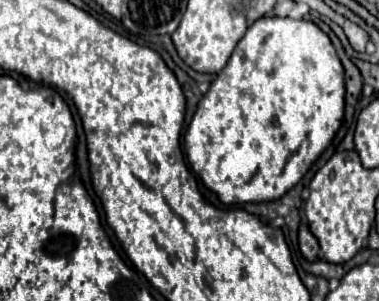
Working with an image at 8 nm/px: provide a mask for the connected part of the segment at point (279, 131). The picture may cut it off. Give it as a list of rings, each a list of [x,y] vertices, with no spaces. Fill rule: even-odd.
[[[261,17],[253,25],[249,25],[247,33],[237,43],[231,59],[227,61],[223,71],[213,79],[207,95],[199,101],[199,107],[193,115],[193,121],[189,123],[185,137],[183,137],[187,161],[189,161],[191,169],[199,175],[203,185],[209,187],[213,193],[217,193],[217,197],[227,205],[231,205],[231,203],[261,203],[261,201],[279,199],[281,195],[285,195],[289,189],[293,189],[301,181],[301,177],[309,171],[309,167],[317,161],[317,157],[327,149],[327,145],[335,137],[337,129],[341,127],[343,107],[345,107],[345,71],[343,71],[343,65],[337,57],[337,51],[335,51],[331,39],[327,37],[327,33],[321,27],[317,27],[315,23],[303,21],[303,19],[295,21],[289,17]]]

